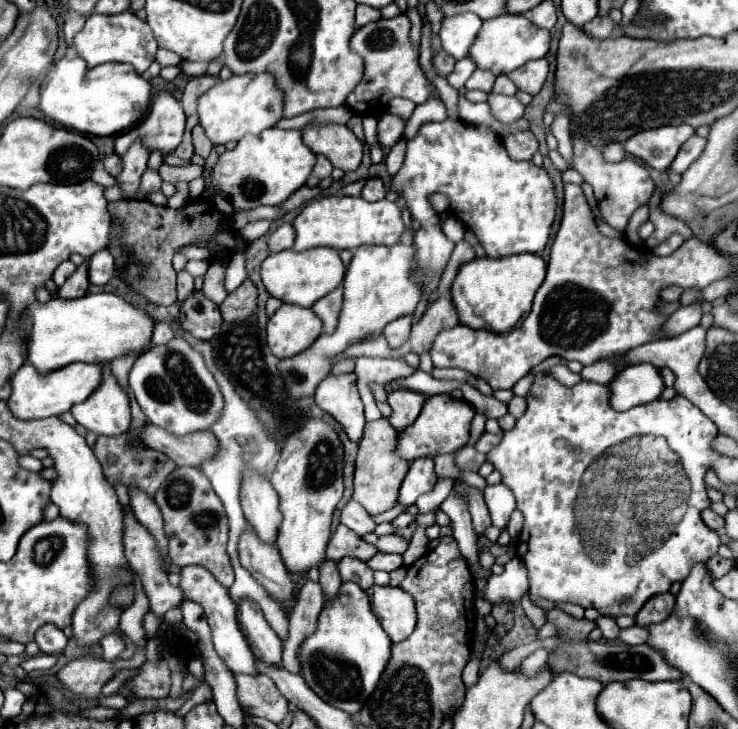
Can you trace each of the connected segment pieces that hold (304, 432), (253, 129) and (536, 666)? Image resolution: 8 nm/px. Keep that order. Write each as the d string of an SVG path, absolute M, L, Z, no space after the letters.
M306 420L300 432L294 432L282 446L276 470L270 476L280 496L282 522L276 536L276 548L282 554L290 574L320 568L326 560L326 544L330 538L330 522L336 504L342 498L342 442L334 428L324 420Z
M266 72L256 76L230 76L198 98L198 118L212 144L238 142L246 134L260 134L282 118L282 96L274 92L274 78L266 76Z
M541 648L526 657L522 663L521 668L523 671L539 671L548 660L548 652Z

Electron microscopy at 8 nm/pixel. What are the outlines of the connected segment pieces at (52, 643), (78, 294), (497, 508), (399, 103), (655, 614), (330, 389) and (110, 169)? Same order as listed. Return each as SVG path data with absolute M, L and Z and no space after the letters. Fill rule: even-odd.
M46 624L36 632L36 644L40 646L42 654L60 654L60 652L64 652L68 638L60 628Z
M86 262L78 266L78 270L64 282L64 286L58 290L58 296L62 300L74 300L82 298L88 290L88 276L86 276Z
M488 484L484 488L484 498L486 498L488 510L490 510L492 524L496 528L504 530L508 520L510 520L510 514L516 510L516 502L514 502L510 488L506 488L504 484L496 484L496 486Z
M398 98L398 100L392 100L392 102L390 102L390 108L388 108L388 112L390 112L390 114L396 114L396 116L400 116L402 120L408 120L408 118L412 116L414 108L416 108L416 104L414 104L414 102L410 102L410 100L404 100L404 98Z
M666 592L666 594L658 594L654 598L650 598L642 610L638 612L636 616L636 624L638 626L648 626L648 624L656 624L656 622L662 622L674 608L674 594Z
M354 374L326 376L316 388L314 402L344 428L352 442L360 442L366 420Z
M116 154L104 156L104 158L102 158L102 164L104 164L104 168L106 168L106 172L108 172L110 176L118 176L118 172L122 170L122 160L120 160Z

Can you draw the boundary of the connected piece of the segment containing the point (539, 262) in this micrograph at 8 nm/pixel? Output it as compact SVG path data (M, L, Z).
M514 254L506 258L474 258L460 266L452 284L452 300L460 322L472 328L488 328L492 332L512 330L518 320L530 312L536 290L546 278L546 262L538 254Z

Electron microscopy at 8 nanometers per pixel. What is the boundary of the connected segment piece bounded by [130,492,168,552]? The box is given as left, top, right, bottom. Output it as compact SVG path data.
M130 492L130 502L134 508L134 516L140 520L142 526L150 530L150 534L158 540L160 552L166 552L166 536L162 530L162 514L158 512L158 506L148 496L142 496L142 492Z

